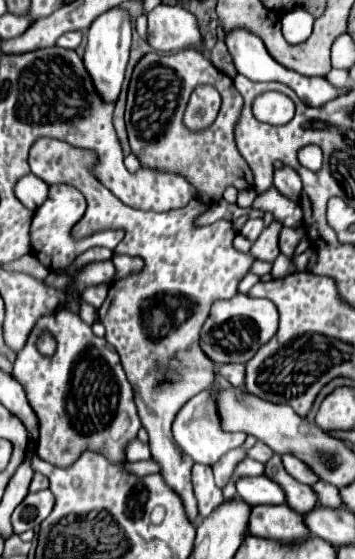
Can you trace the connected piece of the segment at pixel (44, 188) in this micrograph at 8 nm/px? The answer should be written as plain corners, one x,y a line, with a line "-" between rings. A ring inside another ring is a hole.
34,174
24,176
16,184
16,196
18,196
18,200
26,208
30,208
30,210
36,210
36,206
40,206
46,200
48,190
50,190
50,184
46,184
42,178
36,178

